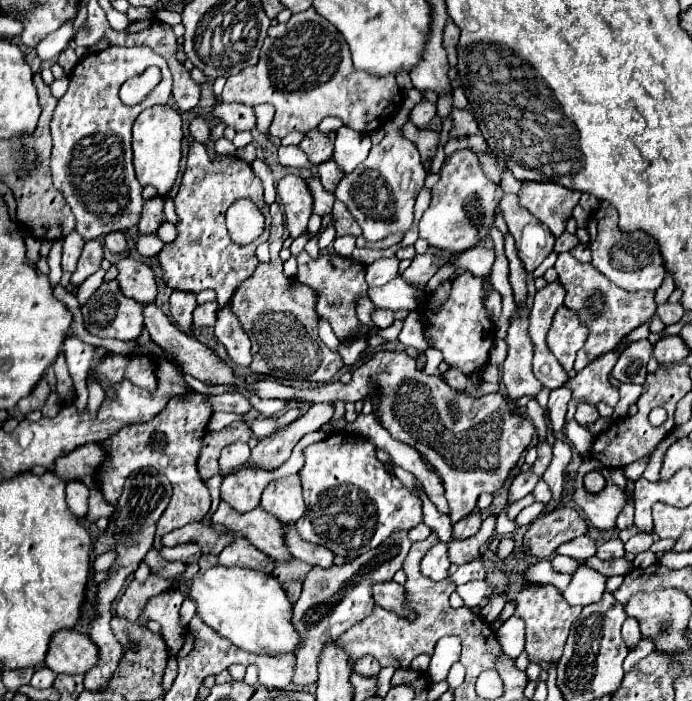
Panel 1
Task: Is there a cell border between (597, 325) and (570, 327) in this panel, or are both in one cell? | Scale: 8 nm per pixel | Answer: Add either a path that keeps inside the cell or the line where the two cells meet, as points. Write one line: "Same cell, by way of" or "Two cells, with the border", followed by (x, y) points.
Two cells, with the border (563, 305), (572, 310), (572, 312), (575, 312), (581, 323), (588, 326), (588, 339), (577, 353), (573, 368)

